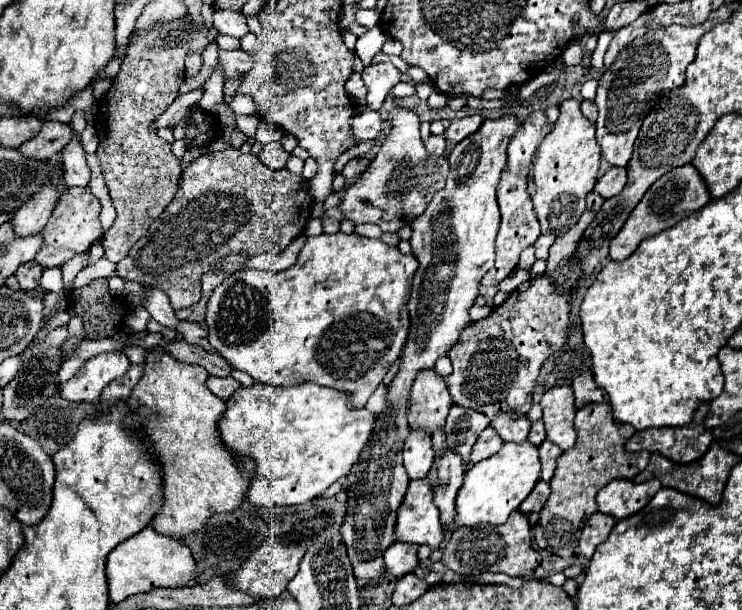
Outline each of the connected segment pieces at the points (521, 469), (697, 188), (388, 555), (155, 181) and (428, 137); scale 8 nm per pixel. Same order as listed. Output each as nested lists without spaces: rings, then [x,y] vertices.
[[[530,442],[504,444],[502,450],[478,464],[464,474],[464,484],[456,494],[456,526],[476,524],[504,524],[510,512],[518,510],[520,502],[532,492],[540,478],[538,448]]]
[[[686,164],[678,170],[670,170],[670,174],[658,178],[658,182],[654,182],[654,186],[650,186],[650,190],[642,196],[638,206],[632,210],[632,214],[626,220],[626,224],[622,226],[622,230],[610,242],[610,258],[616,262],[626,260],[644,238],[650,238],[650,236],[674,226],[676,222],[680,222],[682,218],[700,210],[708,202],[710,202],[710,194],[706,192],[704,180],[700,178],[698,170],[692,164]]]
[[[402,542],[392,544],[384,552],[386,572],[394,578],[400,578],[400,576],[406,576],[408,572],[412,572],[418,566],[416,550],[418,550],[418,546],[414,546],[414,544],[402,544]]]
[[[178,18],[150,32],[138,34],[128,46],[128,54],[112,82],[112,88],[100,100],[96,110],[96,156],[100,160],[102,174],[108,178],[106,186],[118,212],[112,228],[108,228],[102,238],[106,258],[112,262],[120,262],[128,254],[128,250],[148,232],[150,224],[172,202],[178,190],[182,170],[180,160],[172,154],[170,144],[158,138],[156,130],[150,126],[152,120],[178,96],[178,88],[184,82],[184,56],[188,50],[202,52],[210,40],[218,36],[216,30],[198,28],[198,32],[194,32],[186,24],[188,18]]]
[[[422,122],[420,124],[420,132],[422,132],[422,142],[426,146],[426,150],[434,156],[442,156],[444,150],[446,150],[446,140],[444,136],[436,136],[430,132],[430,124],[428,122]]]

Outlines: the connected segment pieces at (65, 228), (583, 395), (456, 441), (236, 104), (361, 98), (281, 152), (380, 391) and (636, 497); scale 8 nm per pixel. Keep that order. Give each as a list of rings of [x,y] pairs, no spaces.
[[[70,188],[62,194],[52,218],[44,226],[44,246],[36,254],[36,262],[42,268],[52,268],[60,266],[66,260],[74,258],[76,254],[82,254],[88,250],[94,242],[102,238],[102,226],[100,226],[100,202],[96,196],[90,194],[88,188]]]
[[[592,372],[580,374],[578,378],[574,378],[572,390],[574,390],[574,398],[576,398],[576,408],[582,408],[590,402],[608,402],[606,392],[594,384]]]
[[[450,406],[450,414],[446,418],[446,446],[460,452],[464,462],[470,458],[470,450],[478,438],[478,434],[490,424],[486,414],[478,414],[476,410],[464,406]]]
[[[236,94],[230,102],[230,108],[234,114],[256,114],[256,108],[254,108],[254,100],[250,96],[240,96]]]
[[[354,72],[348,82],[346,82],[346,92],[355,105],[366,104],[366,87],[362,80],[361,74]]]
[[[272,142],[272,144],[268,144],[268,146],[262,148],[260,160],[262,160],[268,168],[272,168],[272,170],[280,170],[280,168],[286,166],[288,152],[282,148],[280,142]]]
[[[378,386],[376,392],[372,394],[372,398],[366,402],[366,408],[374,414],[380,414],[386,406],[390,406],[390,402],[386,400],[386,386]]]
[[[626,478],[612,480],[596,496],[598,510],[614,516],[618,520],[628,518],[630,514],[636,514],[638,510],[642,510],[660,488],[662,488],[662,484],[654,478],[648,482],[642,482],[642,484],[636,484]]]

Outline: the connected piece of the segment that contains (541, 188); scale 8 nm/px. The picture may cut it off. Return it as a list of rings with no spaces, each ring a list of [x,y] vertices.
[[[564,100],[560,104],[560,118],[540,144],[532,162],[534,186],[530,188],[530,198],[542,226],[542,234],[564,234],[570,226],[578,222],[586,208],[586,194],[592,192],[598,180],[598,168],[600,146],[594,138],[594,124],[582,116],[580,104],[576,100]]]

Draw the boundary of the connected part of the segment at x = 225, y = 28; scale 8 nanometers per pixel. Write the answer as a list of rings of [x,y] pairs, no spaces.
[[[216,8],[214,10],[214,26],[218,28],[220,34],[228,34],[234,38],[242,38],[248,32],[246,26],[246,16],[242,10],[232,10],[232,8]]]

